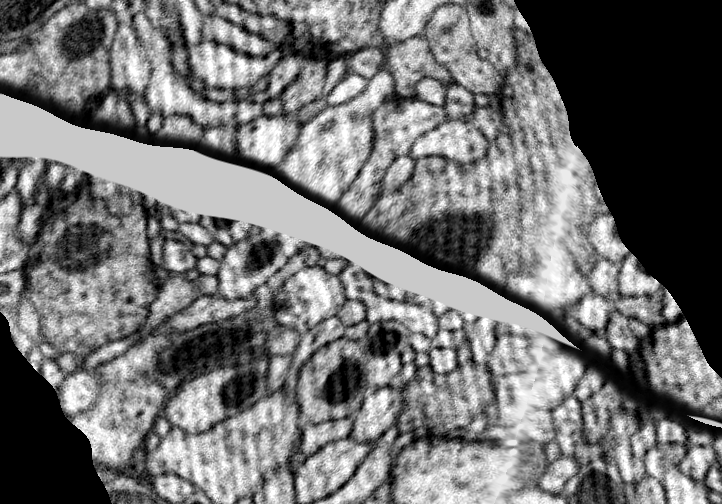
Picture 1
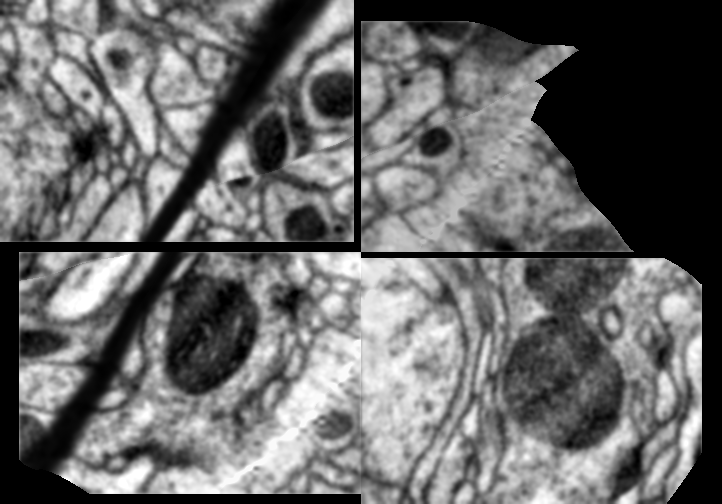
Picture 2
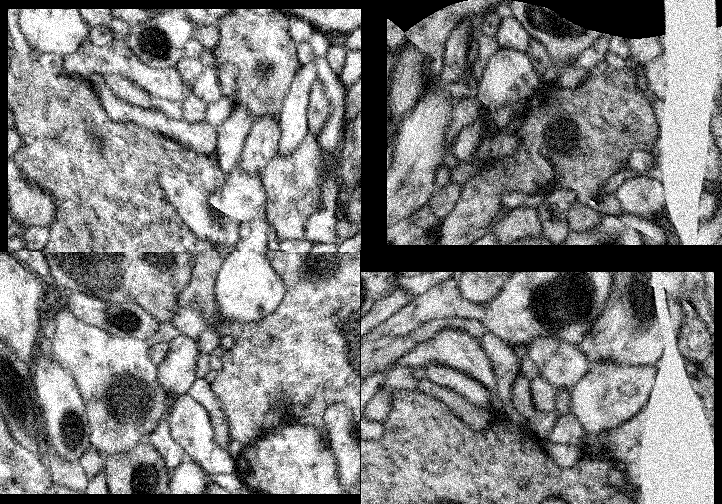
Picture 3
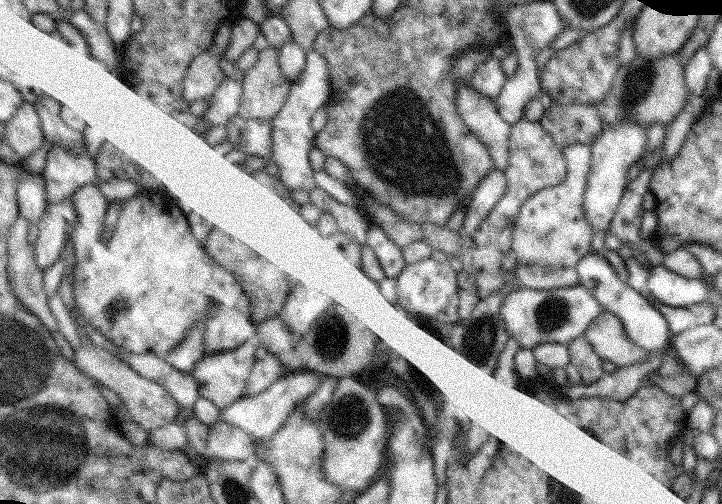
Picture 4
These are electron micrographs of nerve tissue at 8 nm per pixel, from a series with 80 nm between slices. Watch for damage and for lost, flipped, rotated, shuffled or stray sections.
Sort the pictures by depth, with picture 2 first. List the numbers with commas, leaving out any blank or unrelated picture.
2, 4, 1, 3

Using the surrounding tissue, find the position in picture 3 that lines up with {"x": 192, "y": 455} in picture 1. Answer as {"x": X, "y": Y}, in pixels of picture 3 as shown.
{"x": 82, "y": 347}

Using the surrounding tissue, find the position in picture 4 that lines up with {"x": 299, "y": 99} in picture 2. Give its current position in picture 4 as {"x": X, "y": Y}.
{"x": 415, "y": 407}

